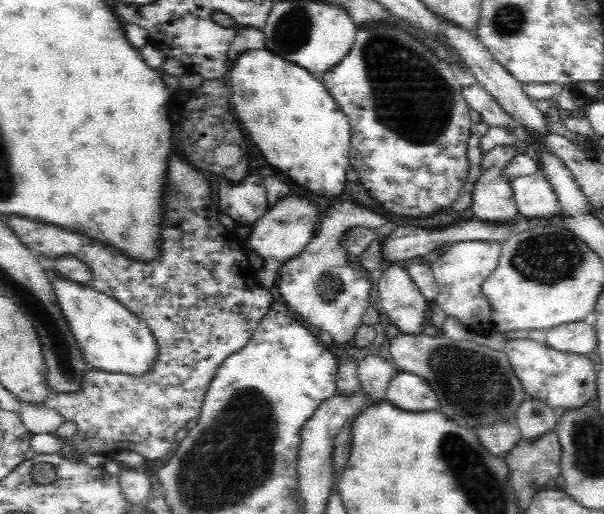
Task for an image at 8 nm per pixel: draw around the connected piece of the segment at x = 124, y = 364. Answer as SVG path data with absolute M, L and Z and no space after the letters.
M53 272L51 277L63 318L69 323L69 330L91 368L131 376L144 375L152 368L158 356L158 345L144 320L117 298L97 292L90 284L77 285L73 280L53 276Z

